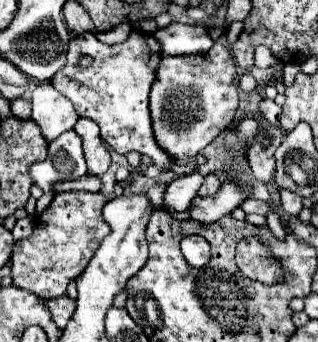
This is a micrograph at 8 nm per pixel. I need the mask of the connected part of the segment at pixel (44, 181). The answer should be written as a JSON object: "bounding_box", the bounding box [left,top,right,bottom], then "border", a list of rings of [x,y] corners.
{"bounding_box":[29,133,87,195],"border":[[[63,133],[49,145],[49,155],[45,161],[29,167],[31,179],[47,195],[55,195],[55,183],[77,179],[87,173],[83,159],[81,137],[77,133]]]}

